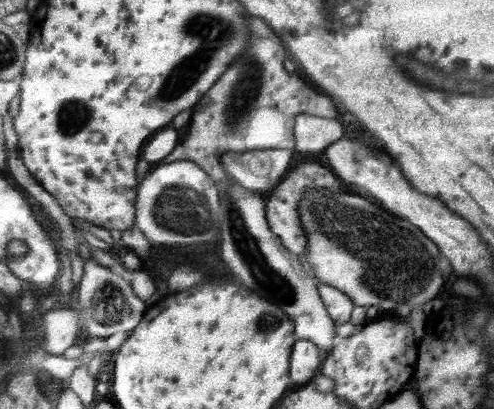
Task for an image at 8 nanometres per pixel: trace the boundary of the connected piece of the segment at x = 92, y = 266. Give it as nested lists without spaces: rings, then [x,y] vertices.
[[[86,261],[83,265],[83,276],[76,289],[75,308],[79,310],[83,321],[83,334],[91,338],[108,338],[119,331],[130,332],[146,318],[151,311],[145,301],[134,292],[130,280],[125,275],[114,274],[98,261]]]

